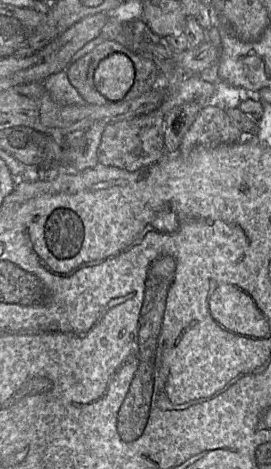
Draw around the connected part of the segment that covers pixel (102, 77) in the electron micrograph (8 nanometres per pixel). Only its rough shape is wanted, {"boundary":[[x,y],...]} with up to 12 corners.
{"boundary":[[113,53],[99,63],[94,83],[119,101],[134,85],[132,60]]}

